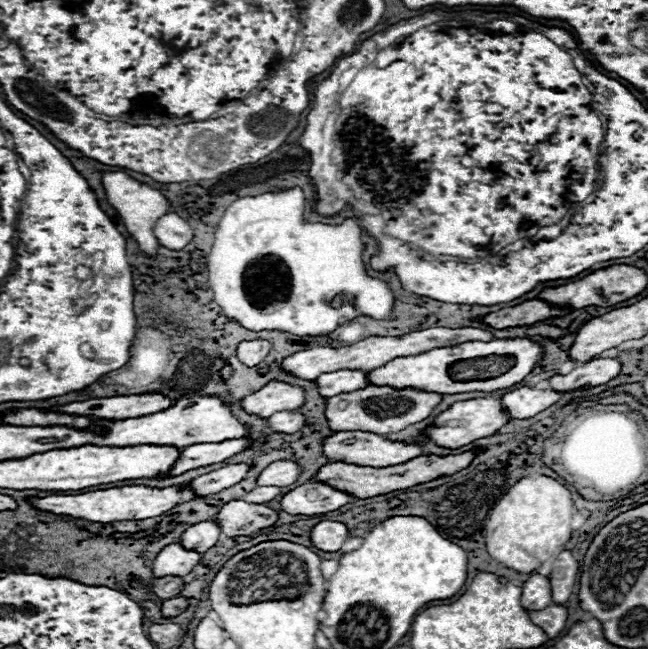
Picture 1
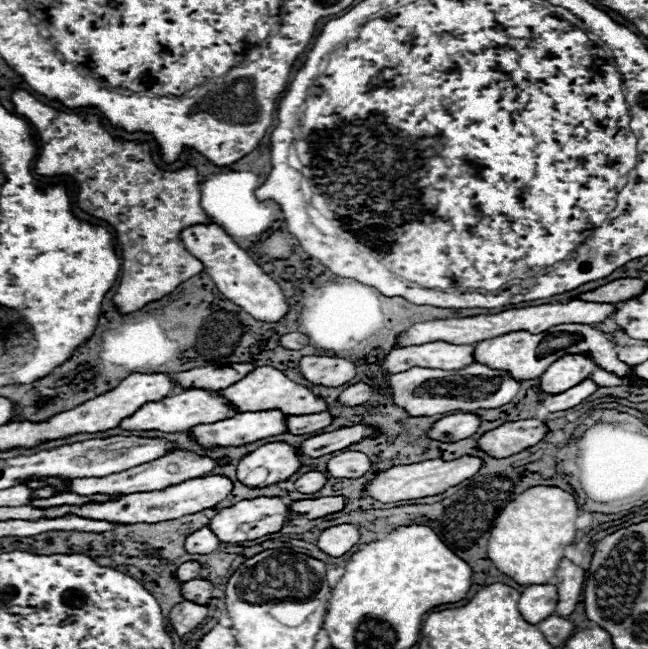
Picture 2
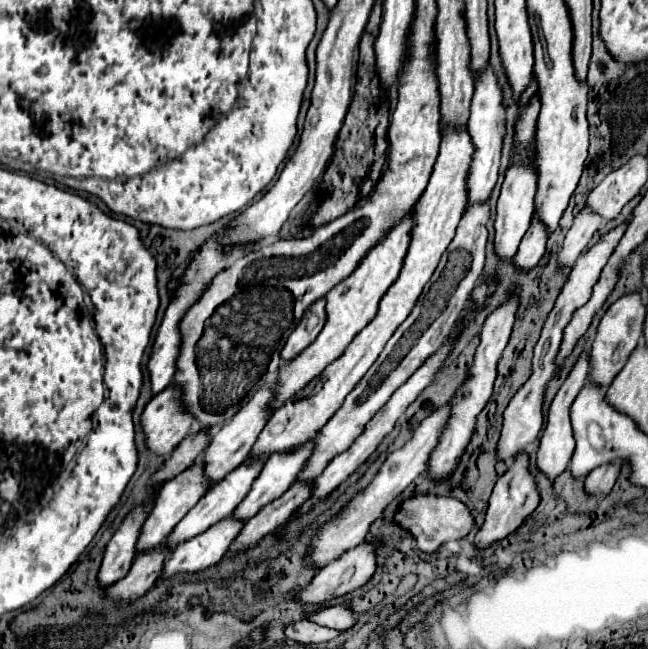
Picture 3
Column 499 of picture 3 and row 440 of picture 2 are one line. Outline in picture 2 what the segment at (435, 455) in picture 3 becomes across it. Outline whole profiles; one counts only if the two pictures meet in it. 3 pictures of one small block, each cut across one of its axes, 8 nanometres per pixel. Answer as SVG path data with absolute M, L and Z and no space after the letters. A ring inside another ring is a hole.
M356 424L350 428L340 428L334 432L326 432L326 434L318 434L314 438L308 438L306 442L300 444L300 448L308 458L318 458L318 456L324 456L330 452L344 450L344 448L356 444L356 440L364 440L368 436L378 436L378 430L374 426Z

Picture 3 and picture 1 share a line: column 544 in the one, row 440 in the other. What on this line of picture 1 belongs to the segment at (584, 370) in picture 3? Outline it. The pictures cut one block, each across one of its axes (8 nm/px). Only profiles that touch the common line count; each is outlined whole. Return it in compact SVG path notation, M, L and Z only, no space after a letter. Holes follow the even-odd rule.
M474 398L474 400L462 400L462 402L456 402L452 406L448 406L446 410L442 410L434 424L430 428L426 428L424 436L434 442L436 446L442 446L442 448L462 448L478 438L486 438L486 436L492 436L498 428L502 428L506 422L510 420L510 416L506 414L506 410L502 408L500 400L498 398Z

